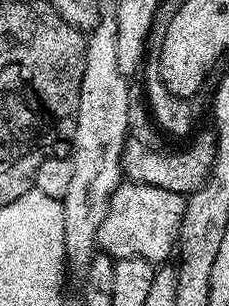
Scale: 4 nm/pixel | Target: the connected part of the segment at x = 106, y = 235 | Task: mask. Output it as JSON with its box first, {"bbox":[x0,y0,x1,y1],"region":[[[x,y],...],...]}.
{"bbox":[97,181,185,264],"region":[[[121,181],[110,196],[106,216],[102,216],[97,247],[113,260],[141,258],[153,264],[167,263],[180,241],[185,201],[185,195],[178,192],[166,192],[164,188],[146,183]]]}

